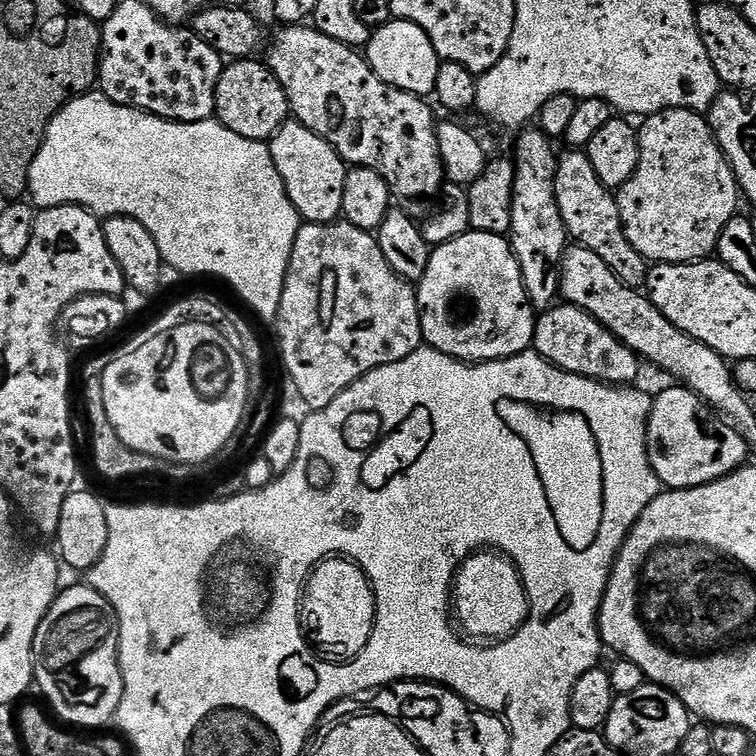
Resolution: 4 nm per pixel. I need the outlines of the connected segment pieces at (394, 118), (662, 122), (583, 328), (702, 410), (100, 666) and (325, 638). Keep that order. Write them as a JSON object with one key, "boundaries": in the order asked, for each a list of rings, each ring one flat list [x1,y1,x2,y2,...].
{"boundaries":[[[284,26,279,30,281,32,272,40,266,63,278,82,282,82,282,90,286,90,291,115,314,130,314,134,330,142,345,165,369,168,382,174,397,201,435,197,445,183,446,173,436,137,438,120,432,117,428,109,429,101,382,82,382,78,372,72,367,59,357,49,334,42,334,38,326,38,326,34,317,32,315,27]],[[671,108,655,112,639,125,640,157,631,178,618,189,620,217,626,238,649,262,662,264,690,264,709,259,716,251,716,243,742,204,740,185,724,151,718,146,716,135,707,119,699,112,685,108]],[[567,302,541,311,536,317,536,329,532,348,543,360,549,360,556,368,585,376,591,380,601,380,604,384,628,386,640,372,642,361,635,352,629,350,602,322,598,322,586,310]],[[672,386,665,392,655,393,652,402,652,413,648,419,648,461,654,474,660,479,665,489,697,488,728,476,738,468,745,467,746,458,749,459,748,444,744,435,736,429,735,424,729,422,710,404,704,403,695,396,689,388]],[[84,582,66,589,65,592,63,589,57,595,34,634,32,674,35,687,37,689,40,687,41,694,48,699,47,707,53,713,56,711,65,725,77,724,80,728,100,728,107,720,111,721,115,717,122,702,124,689,120,669,120,625,116,622,115,610,105,596,98,594,98,590,89,588]],[[342,550,320,554,309,566,308,572,304,572,300,593,296,595,296,628,300,631,300,640,304,640,304,652,308,652,308,656,312,656,316,664,324,664,324,668,352,668,358,654,367,651,370,646,378,605,378,598,360,559,351,557]]]}

